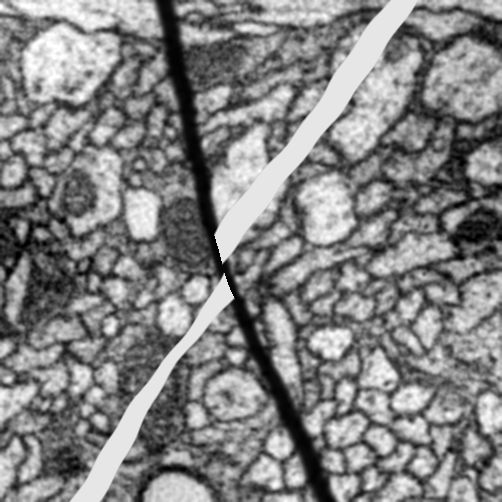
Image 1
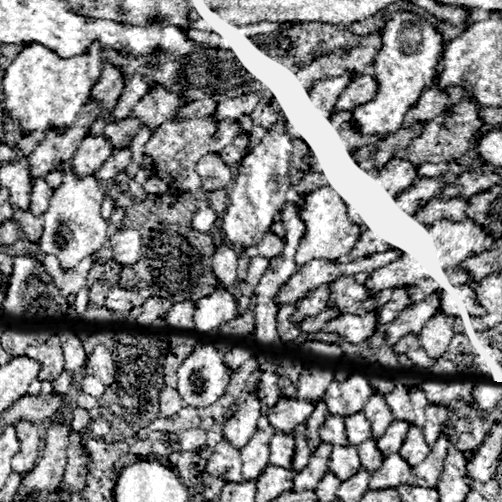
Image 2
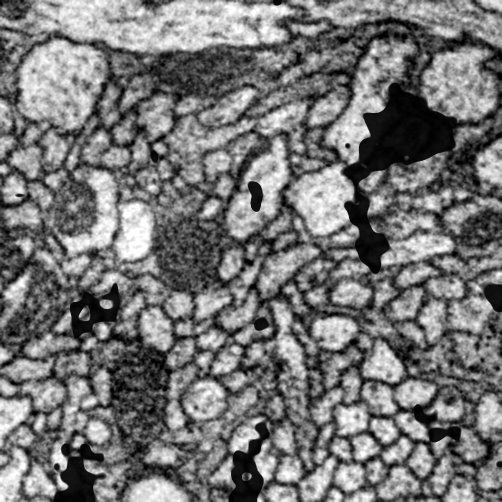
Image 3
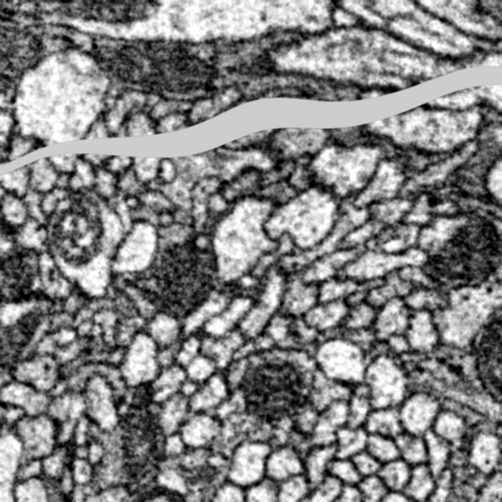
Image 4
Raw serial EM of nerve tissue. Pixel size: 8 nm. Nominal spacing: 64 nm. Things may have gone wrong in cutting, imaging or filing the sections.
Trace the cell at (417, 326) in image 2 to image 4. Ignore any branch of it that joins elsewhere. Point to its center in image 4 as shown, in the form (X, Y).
(394, 318)

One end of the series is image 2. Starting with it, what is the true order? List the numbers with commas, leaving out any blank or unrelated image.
2, 1, 3, 4

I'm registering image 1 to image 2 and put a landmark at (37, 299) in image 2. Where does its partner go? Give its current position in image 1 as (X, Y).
(49, 256)

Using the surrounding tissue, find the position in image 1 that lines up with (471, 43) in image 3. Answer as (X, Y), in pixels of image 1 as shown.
(468, 50)

